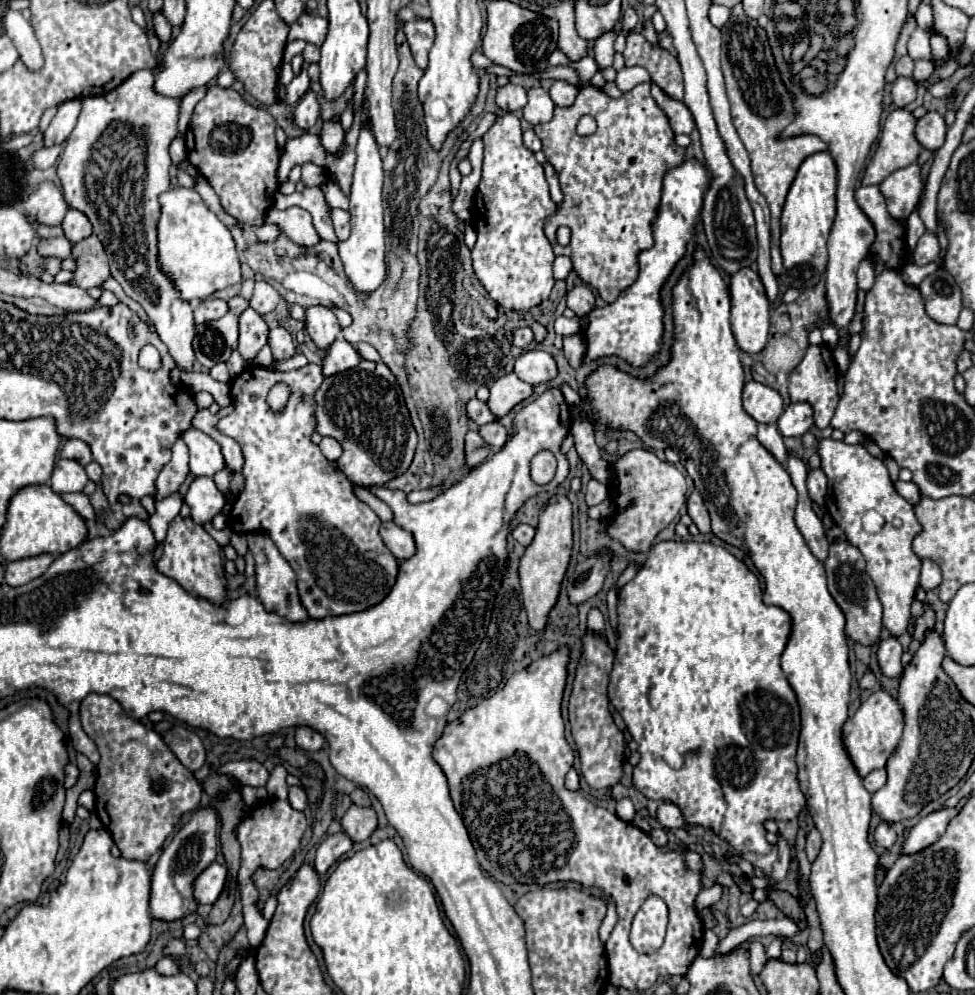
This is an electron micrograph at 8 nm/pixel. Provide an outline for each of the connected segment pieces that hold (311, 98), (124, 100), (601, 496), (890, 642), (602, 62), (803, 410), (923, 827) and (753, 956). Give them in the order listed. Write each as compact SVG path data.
M308 90L308 92L300 98L298 106L294 108L294 124L296 124L298 128L302 128L302 130L310 130L310 128L316 124L318 116L320 116L318 94L316 94L314 90Z
M138 70L118 86L118 96L114 102L106 102L102 96L88 96L84 100L78 124L68 136L66 148L58 162L58 178L68 206L84 212L90 218L94 234L100 238L108 254L112 278L124 288L126 296L136 300L146 310L150 322L154 324L160 340L168 346L178 368L192 370L194 366L192 306L190 302L180 298L178 288L160 268L160 258L158 258L158 220L160 220L158 196L172 188L168 174L172 164L168 146L178 134L176 122L178 122L180 100L158 96L152 90L152 82L154 76L150 70Z
M590 480L588 482L588 488L586 488L586 504L588 506L596 506L600 502L604 502L608 496L608 488L596 480Z
M890 636L888 640L882 640L880 646L878 646L878 666L880 666L880 672L888 678L898 678L902 674L902 662L900 662L900 656L902 656L902 646L900 642Z
M606 32L606 34L602 34L600 38L596 38L594 58L596 58L600 70L612 66L612 58L614 58L614 48L612 48L612 44L614 44L614 38L616 38L616 34L612 34L612 32Z
M792 402L778 418L782 436L802 436L814 426L814 410L808 402Z
M948 808L948 810L938 810L932 812L928 816L924 816L912 830L910 836L902 848L902 854L916 854L928 846L932 846L934 842L940 840L940 836L946 832L948 822L958 814L956 808Z
M750 940L750 942L748 942L748 954L750 954L750 970L752 970L752 974L760 974L762 966L764 966L766 960L768 960L764 946L762 946L760 942Z

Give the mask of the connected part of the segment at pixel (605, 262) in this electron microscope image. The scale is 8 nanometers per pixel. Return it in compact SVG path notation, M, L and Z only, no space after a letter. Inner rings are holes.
M650 82L638 84L630 92L624 92L618 100L614 100L606 96L600 88L588 84L580 88L574 106L556 108L550 122L534 126L536 136L542 140L542 152L556 168L560 188L564 192L564 202L558 204L556 214L546 220L544 232L554 246L554 252L568 256L582 282L594 286L602 300L606 300L608 304L614 302L616 296L636 280L638 254L654 246L652 220L658 216L660 210L662 180L670 170L678 168L686 160L686 148L674 142L674 132L670 128L668 116L652 100L650 86ZM584 114L590 114L598 126L596 132L590 136L578 136L574 130L580 116ZM560 226L568 226L572 230L568 246L556 242L556 230Z

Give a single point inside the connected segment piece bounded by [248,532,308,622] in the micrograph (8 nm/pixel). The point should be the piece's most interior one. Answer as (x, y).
(275, 581)

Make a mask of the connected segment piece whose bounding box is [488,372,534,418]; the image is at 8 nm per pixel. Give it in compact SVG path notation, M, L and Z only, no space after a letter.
M514 372L506 374L504 378L496 380L490 388L490 398L488 398L488 406L490 410L502 418L506 416L516 404L520 404L522 400L530 398L534 394L534 386L520 380Z

